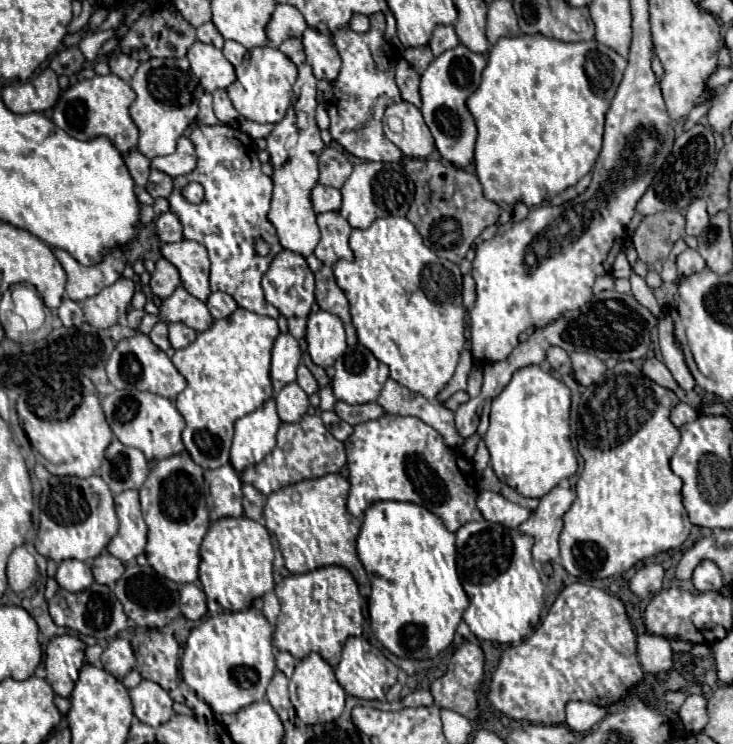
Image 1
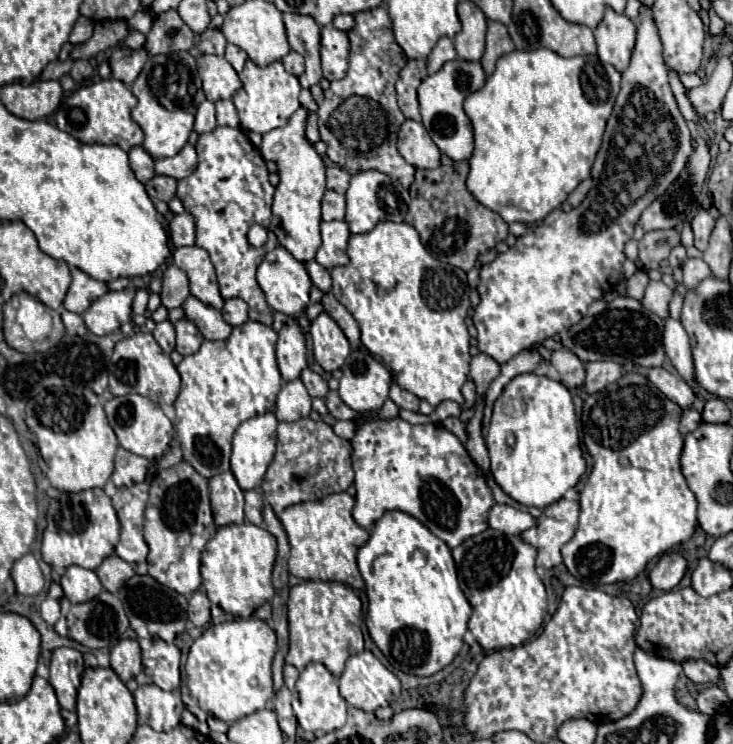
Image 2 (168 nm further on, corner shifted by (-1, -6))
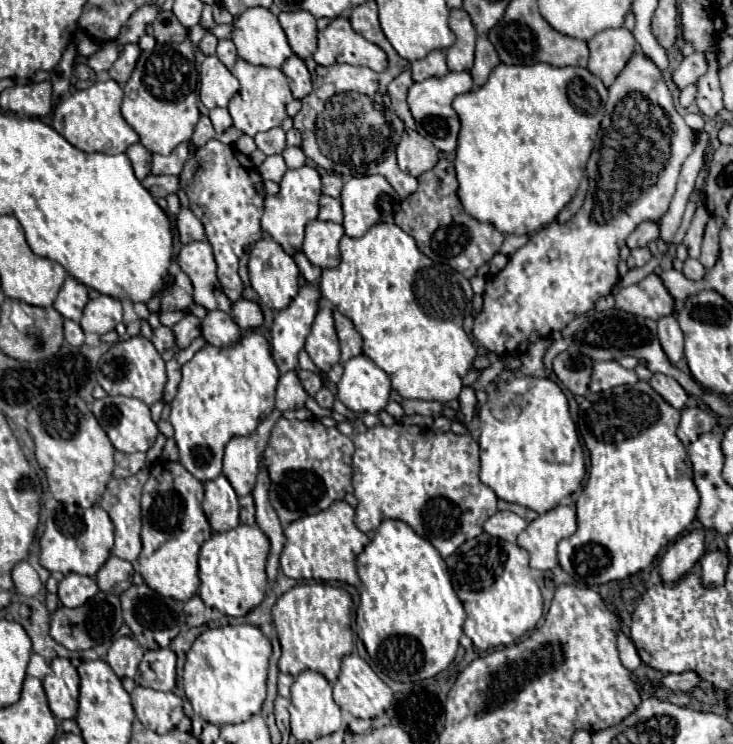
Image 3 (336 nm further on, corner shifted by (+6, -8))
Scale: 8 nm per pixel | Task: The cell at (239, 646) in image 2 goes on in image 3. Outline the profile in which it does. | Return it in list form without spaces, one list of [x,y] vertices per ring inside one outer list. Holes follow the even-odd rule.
[[[235,624],[225,628],[205,630],[187,652],[183,668],[185,696],[193,706],[194,718],[217,726],[245,722],[247,718],[261,714],[261,706],[267,694],[267,664],[271,658],[271,642],[253,624]]]

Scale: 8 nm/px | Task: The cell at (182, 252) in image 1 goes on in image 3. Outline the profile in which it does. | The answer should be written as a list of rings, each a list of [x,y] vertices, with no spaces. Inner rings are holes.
[[[191,242],[177,256],[179,268],[193,284],[193,300],[207,310],[231,310],[231,300],[219,288],[215,276],[215,260],[209,242]]]

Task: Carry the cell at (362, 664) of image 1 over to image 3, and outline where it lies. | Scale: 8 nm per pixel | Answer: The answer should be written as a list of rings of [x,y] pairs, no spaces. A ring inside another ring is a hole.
[[[349,654],[341,662],[341,674],[333,684],[333,700],[357,718],[375,718],[391,706],[391,688],[359,656]]]

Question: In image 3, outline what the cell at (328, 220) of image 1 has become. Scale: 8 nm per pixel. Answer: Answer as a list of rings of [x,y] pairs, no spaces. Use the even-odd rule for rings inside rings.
[[[313,220],[305,228],[303,254],[309,258],[313,266],[335,268],[341,262],[341,254],[339,254],[341,236],[343,236],[341,224]]]

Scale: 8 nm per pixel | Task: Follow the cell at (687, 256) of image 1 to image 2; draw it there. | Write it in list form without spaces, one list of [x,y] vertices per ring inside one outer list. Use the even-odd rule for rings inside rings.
[[[688,258],[684,264],[682,264],[682,272],[684,272],[684,288],[690,290],[690,288],[696,288],[704,278],[708,278],[712,272],[710,272],[710,266],[702,260],[702,258]]]

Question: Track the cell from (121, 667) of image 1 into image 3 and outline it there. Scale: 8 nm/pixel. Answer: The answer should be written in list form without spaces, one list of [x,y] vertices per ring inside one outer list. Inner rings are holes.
[[[129,636],[117,638],[107,652],[107,664],[113,668],[113,672],[119,678],[125,678],[125,676],[133,678],[141,658],[143,658],[143,648],[135,642],[135,638],[129,638]]]

